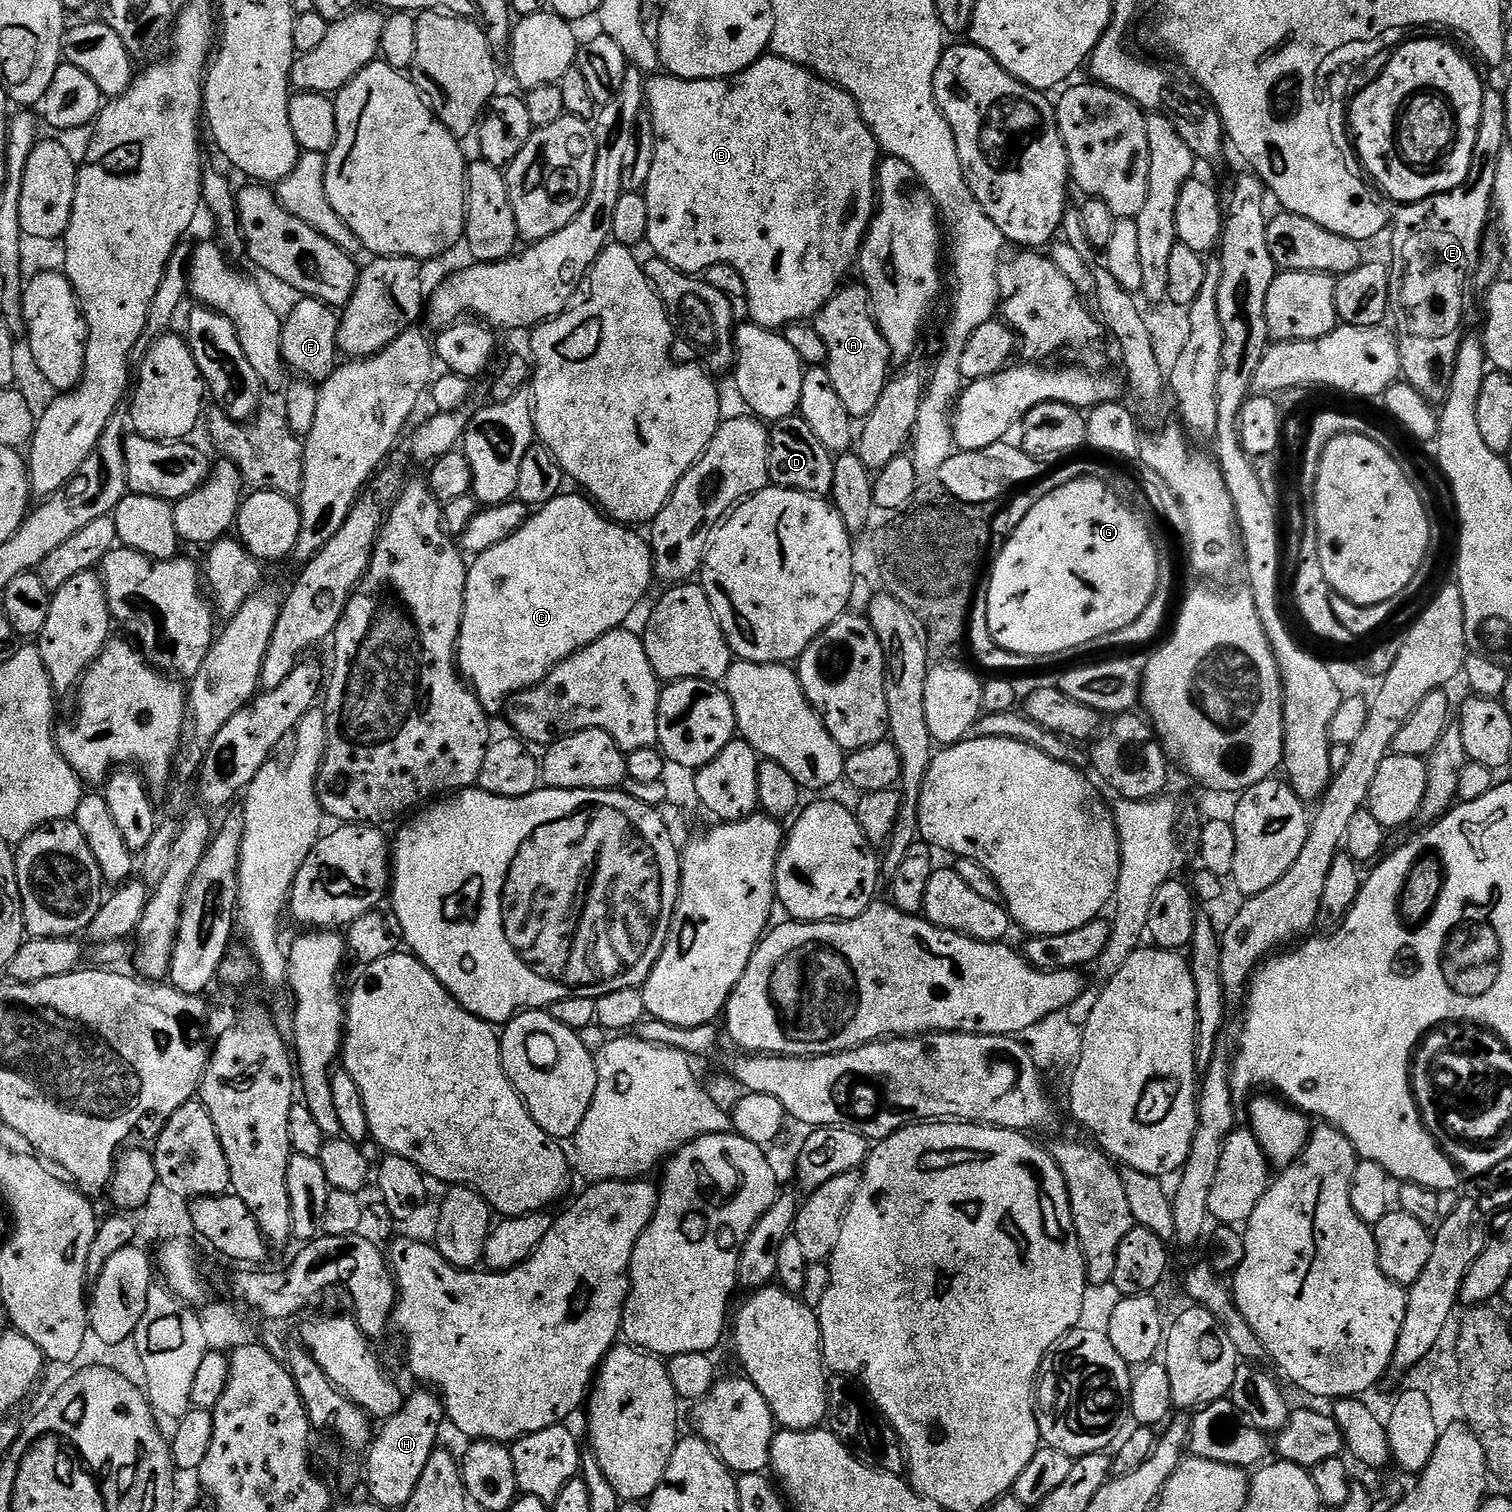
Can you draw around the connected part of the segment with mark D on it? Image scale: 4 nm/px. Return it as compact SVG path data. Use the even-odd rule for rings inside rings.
M799 414L775 421L768 434L768 478L777 488L789 488L811 496L828 498L834 482L834 456L818 442Z

